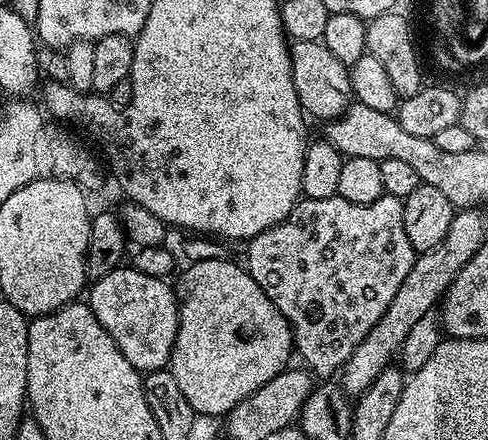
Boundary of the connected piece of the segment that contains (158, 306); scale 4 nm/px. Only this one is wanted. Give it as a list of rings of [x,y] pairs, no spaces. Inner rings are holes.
[[[120,265],[107,275],[98,276],[90,284],[89,306],[101,321],[105,333],[117,341],[117,349],[125,353],[125,361],[140,373],[159,373],[168,366],[179,332],[177,291],[167,279],[149,277],[134,265]]]

